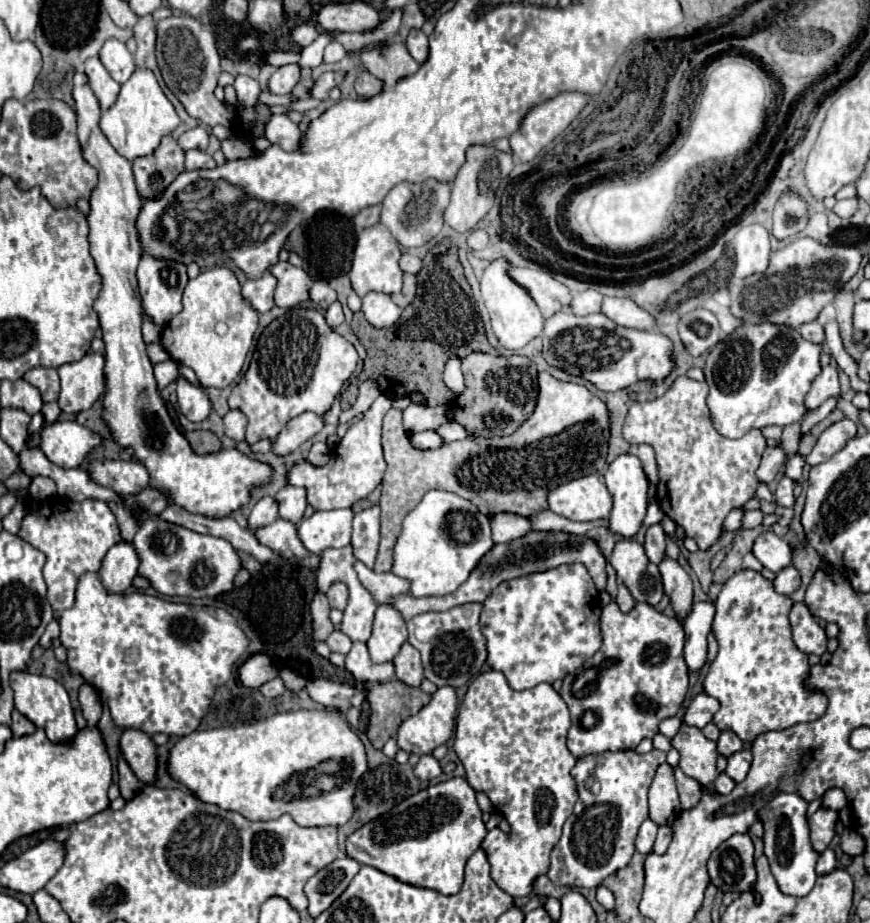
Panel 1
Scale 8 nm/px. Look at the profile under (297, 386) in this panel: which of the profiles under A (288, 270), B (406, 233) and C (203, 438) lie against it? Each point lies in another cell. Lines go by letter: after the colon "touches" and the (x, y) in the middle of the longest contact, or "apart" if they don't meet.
A: touches (294, 307)
B: apart
C: apart

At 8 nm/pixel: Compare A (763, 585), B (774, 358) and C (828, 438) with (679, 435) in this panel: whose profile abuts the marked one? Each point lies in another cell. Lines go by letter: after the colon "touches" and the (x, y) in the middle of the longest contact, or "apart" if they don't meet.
A: apart
B: touches (713, 424)
C: apart

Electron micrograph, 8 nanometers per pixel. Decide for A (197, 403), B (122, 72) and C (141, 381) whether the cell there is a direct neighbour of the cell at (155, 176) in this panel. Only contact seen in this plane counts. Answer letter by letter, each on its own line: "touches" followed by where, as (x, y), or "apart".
A: apart
B: apart
C: touches (135, 182)

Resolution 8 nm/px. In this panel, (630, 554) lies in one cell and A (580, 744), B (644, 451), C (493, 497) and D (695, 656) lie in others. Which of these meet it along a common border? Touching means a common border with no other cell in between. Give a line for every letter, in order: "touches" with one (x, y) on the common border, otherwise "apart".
A: touches (646, 602)
B: apart
C: apart
D: apart

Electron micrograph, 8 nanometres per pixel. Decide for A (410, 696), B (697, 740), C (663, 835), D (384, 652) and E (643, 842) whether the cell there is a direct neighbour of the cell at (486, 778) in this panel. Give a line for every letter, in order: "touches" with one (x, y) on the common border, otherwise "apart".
A: apart
B: apart
C: apart
D: apart
E: apart

